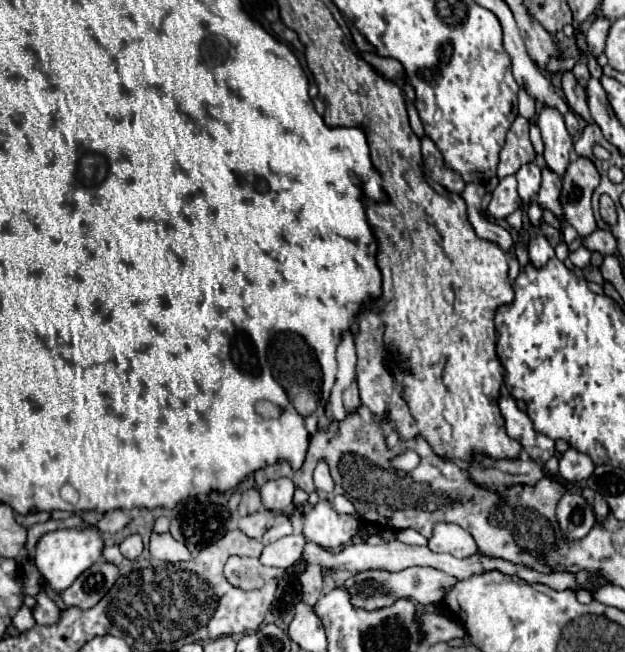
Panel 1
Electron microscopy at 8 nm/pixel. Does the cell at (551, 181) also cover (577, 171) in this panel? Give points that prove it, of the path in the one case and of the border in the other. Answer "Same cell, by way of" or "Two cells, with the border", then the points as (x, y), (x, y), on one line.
Two cells, with the border (562, 221), (563, 212), (559, 201), (559, 197), (561, 194), (563, 177)

